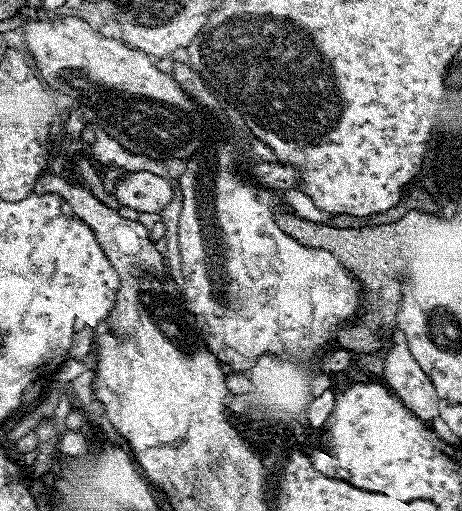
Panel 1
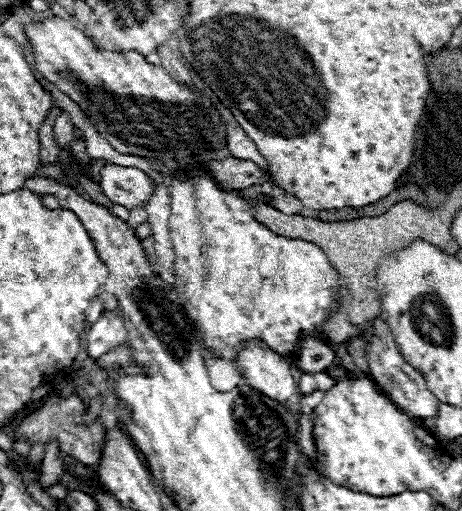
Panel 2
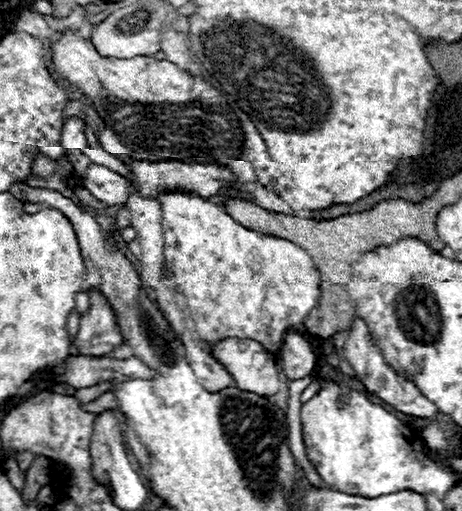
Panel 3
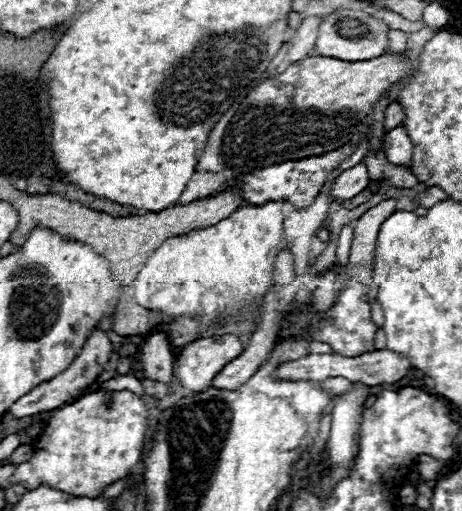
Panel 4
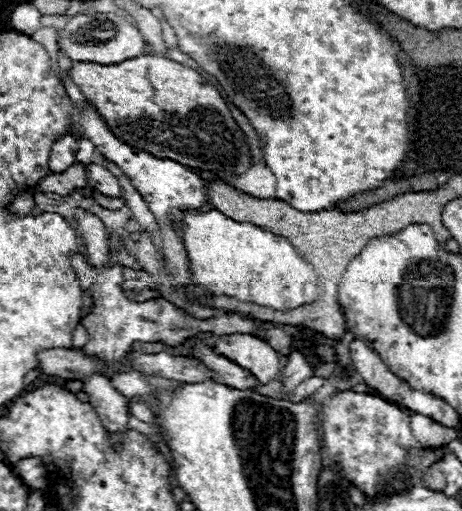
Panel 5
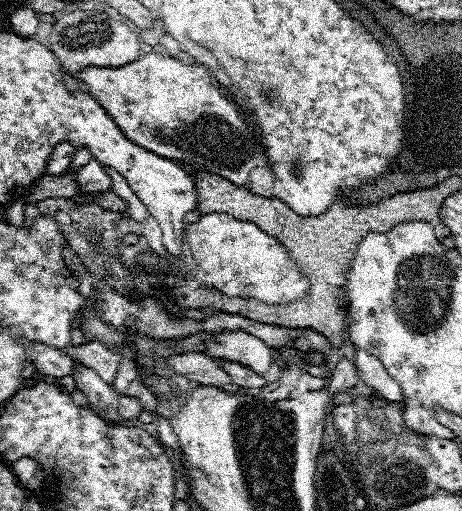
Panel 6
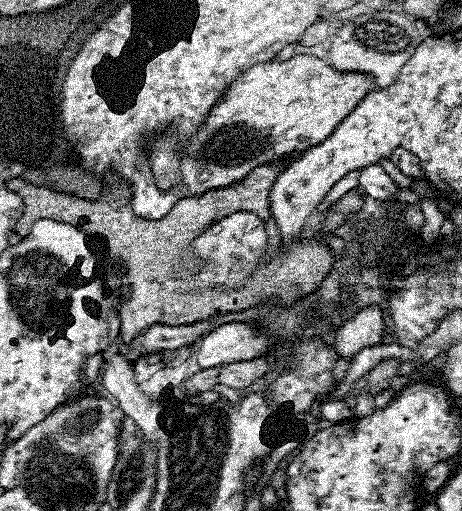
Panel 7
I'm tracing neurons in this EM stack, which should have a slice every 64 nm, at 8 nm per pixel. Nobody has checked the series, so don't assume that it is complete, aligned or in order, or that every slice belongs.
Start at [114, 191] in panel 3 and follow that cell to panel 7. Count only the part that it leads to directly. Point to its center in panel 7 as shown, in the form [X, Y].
[375, 180]

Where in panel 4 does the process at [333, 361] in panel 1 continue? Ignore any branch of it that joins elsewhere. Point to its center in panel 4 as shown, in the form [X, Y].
[157, 358]

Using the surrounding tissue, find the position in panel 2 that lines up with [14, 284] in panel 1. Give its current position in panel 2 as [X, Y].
[24, 289]

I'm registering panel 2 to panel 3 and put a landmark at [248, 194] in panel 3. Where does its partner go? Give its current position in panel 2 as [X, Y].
[259, 194]

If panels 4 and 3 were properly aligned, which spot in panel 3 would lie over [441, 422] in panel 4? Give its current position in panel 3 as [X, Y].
[9, 422]

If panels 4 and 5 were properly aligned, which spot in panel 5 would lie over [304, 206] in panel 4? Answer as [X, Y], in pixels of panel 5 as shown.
[157, 206]

